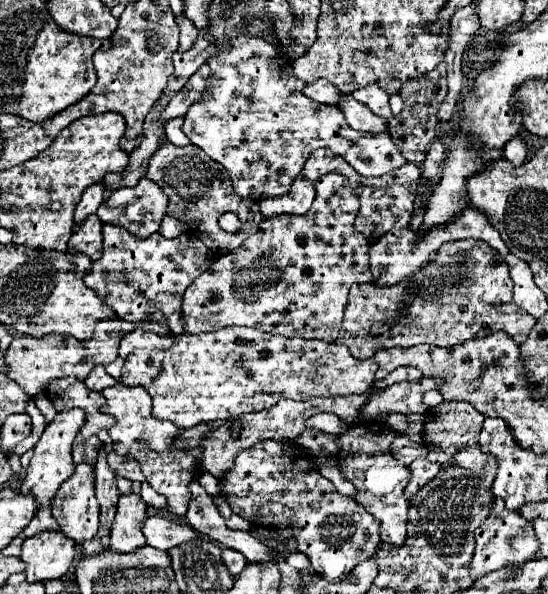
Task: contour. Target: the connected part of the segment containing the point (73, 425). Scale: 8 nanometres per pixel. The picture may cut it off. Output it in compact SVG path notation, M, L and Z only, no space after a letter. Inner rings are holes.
M71 408L71 410L59 412L53 418L53 422L45 428L37 446L33 448L33 458L29 462L27 476L21 482L21 490L23 492L33 492L39 506L49 506L51 498L55 496L61 482L65 482L73 474L75 464L71 460L71 446L73 446L73 440L77 436L77 432L81 430L83 422L85 422L85 410L81 410L81 408Z

